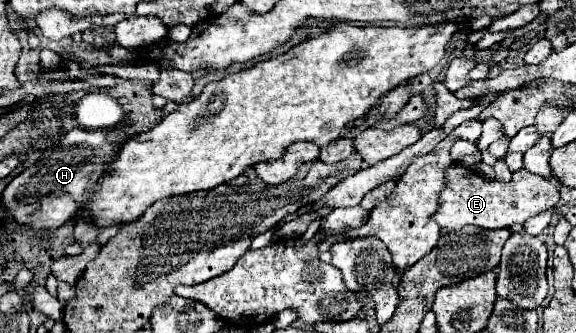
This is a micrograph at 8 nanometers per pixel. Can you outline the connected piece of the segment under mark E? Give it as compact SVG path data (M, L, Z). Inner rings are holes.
M453 164L447 168L447 188L441 192L441 208L433 218L443 232L461 230L465 226L479 226L485 230L509 228L511 224L523 224L529 216L535 216L559 202L559 188L541 176L521 168L513 174L513 182L485 182L477 172Z

